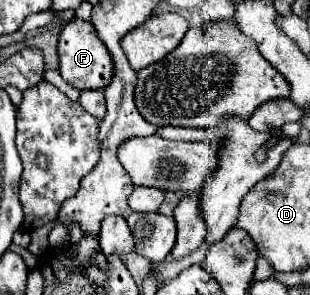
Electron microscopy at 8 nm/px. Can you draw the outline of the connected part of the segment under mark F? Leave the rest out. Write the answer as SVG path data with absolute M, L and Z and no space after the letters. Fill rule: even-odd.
M75 18L69 24L65 24L59 34L57 54L59 54L59 72L71 86L79 90L101 90L105 88L105 84L109 84L113 62L109 58L107 48L95 36L95 28L91 22L83 22Z

